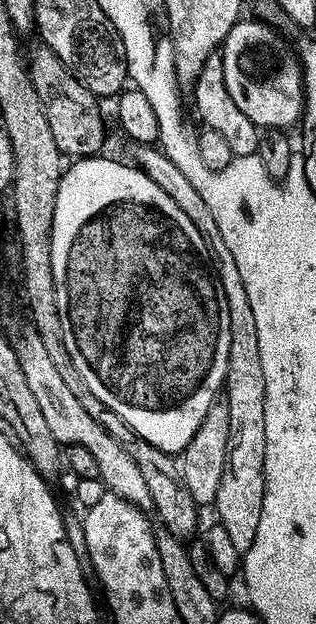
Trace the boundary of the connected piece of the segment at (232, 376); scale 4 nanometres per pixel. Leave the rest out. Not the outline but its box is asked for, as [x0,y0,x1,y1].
[133,145,264,553]

